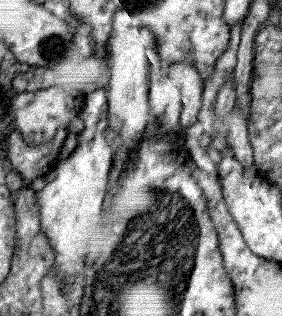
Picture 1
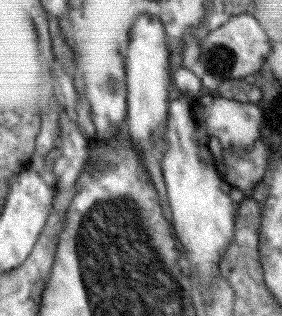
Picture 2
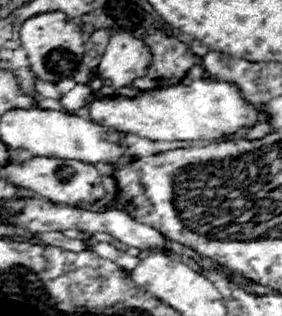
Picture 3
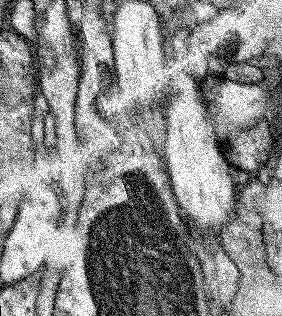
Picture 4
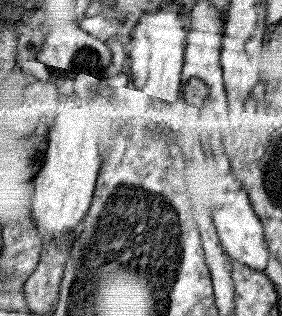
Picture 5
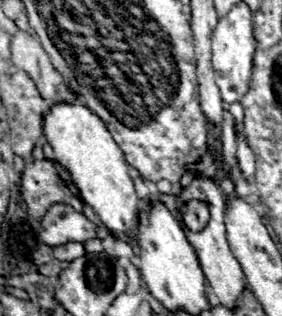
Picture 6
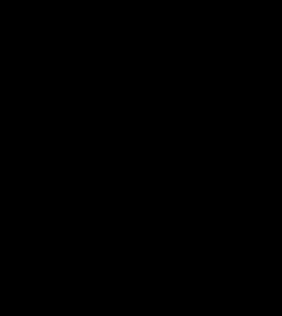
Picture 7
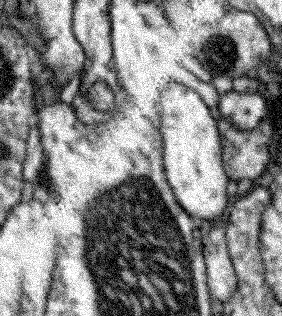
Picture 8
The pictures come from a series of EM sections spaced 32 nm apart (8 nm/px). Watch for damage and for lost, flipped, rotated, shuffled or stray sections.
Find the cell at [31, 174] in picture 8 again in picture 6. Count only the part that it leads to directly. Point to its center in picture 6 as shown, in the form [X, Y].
[244, 155]

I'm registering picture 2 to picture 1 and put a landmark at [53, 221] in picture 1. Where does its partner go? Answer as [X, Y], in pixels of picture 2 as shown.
[221, 232]

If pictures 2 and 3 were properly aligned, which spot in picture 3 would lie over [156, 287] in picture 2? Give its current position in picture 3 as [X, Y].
[270, 168]

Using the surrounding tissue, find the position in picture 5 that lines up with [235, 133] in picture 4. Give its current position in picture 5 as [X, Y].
[27, 146]

